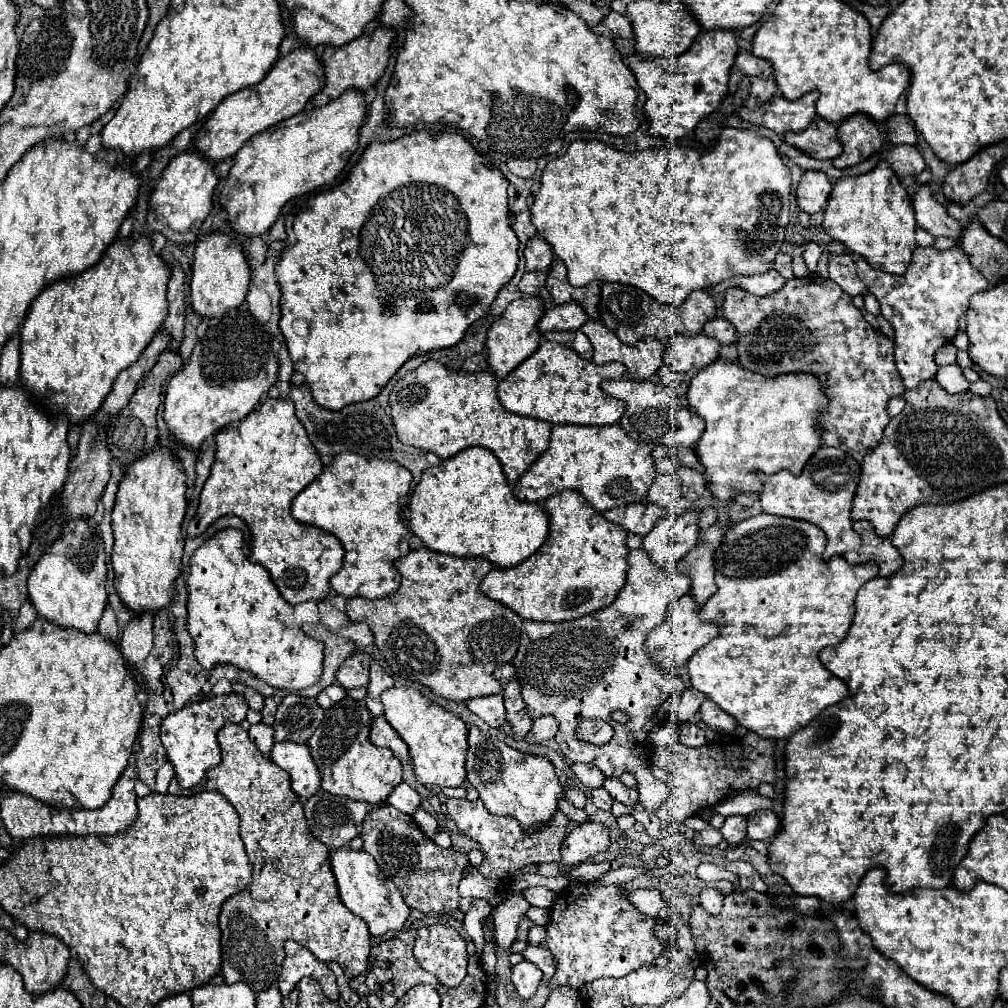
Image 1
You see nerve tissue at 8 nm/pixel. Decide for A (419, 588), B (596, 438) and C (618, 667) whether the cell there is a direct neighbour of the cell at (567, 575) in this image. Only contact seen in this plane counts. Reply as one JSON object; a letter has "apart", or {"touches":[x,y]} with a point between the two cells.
{"A":{"touches":[496,600]},"B":{"touches":[579,494]},"C":{"touches":[590,612]}}

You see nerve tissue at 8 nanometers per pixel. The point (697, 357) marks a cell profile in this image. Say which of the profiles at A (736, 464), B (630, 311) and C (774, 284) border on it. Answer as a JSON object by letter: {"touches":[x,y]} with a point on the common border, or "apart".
{"A":{"touches":[707,365]},"B":{"touches":[684,335]},"C":"apart"}

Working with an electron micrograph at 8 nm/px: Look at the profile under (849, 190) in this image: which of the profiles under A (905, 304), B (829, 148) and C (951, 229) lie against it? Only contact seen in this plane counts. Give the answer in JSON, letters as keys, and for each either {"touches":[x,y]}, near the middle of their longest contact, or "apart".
{"A":{"touches":[884,270]},"B":"apart","C":{"touches":[914,213]}}

